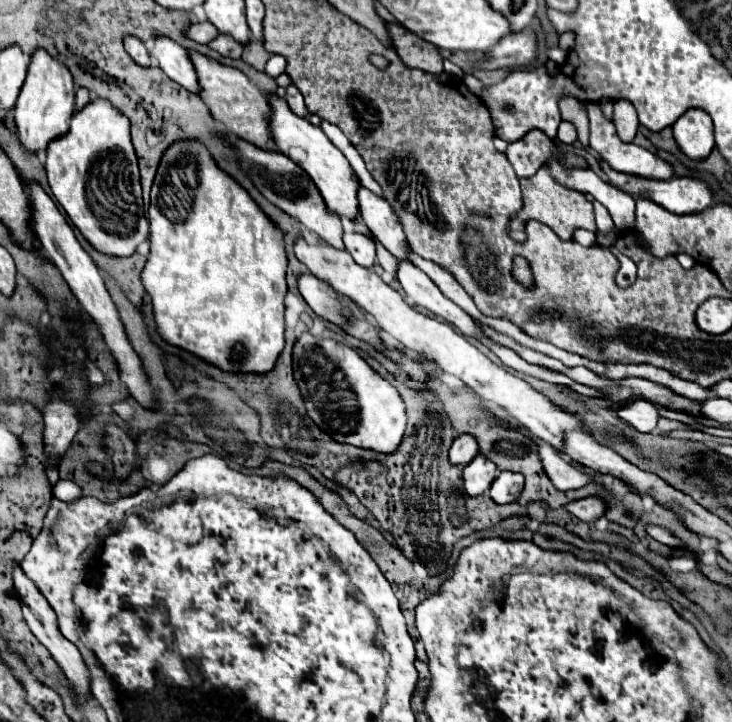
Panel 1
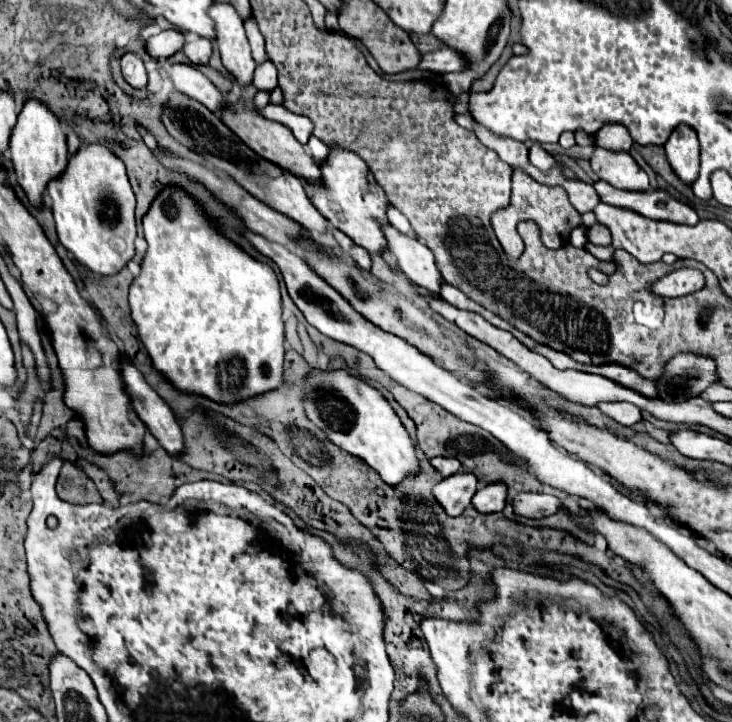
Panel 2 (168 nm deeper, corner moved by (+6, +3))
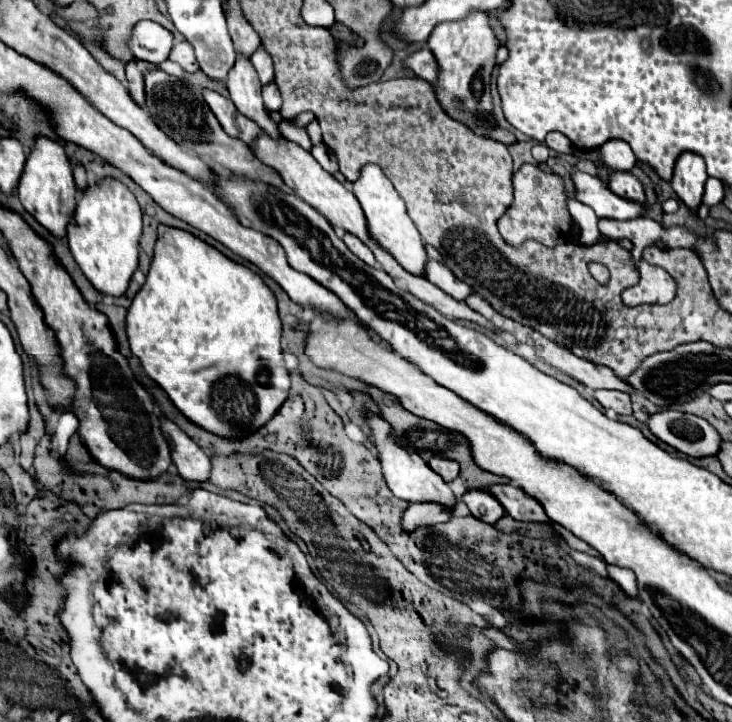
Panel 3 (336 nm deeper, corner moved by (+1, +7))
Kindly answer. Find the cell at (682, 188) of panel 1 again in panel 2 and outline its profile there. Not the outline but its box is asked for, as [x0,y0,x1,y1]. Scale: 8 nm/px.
[594,180,700,224]

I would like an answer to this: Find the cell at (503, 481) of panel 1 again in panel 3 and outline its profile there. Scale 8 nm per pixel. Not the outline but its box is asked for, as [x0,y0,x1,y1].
[461,490,505,524]

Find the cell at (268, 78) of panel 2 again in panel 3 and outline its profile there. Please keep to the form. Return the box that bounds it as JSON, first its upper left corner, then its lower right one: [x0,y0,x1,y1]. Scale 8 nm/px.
[263,84,281,112]

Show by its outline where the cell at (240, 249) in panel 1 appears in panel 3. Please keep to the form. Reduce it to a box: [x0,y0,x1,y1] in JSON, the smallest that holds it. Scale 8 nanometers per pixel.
[125,226,291,440]

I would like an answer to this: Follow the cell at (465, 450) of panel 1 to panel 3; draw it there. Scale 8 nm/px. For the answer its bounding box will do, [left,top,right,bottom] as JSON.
[427,456,459,482]

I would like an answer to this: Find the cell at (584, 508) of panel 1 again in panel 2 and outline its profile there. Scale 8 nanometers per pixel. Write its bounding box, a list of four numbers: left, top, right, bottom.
[512,494,562,518]

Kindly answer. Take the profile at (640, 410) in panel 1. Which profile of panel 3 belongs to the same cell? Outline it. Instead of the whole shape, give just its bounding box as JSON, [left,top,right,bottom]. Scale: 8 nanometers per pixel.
[593,390,631,414]

